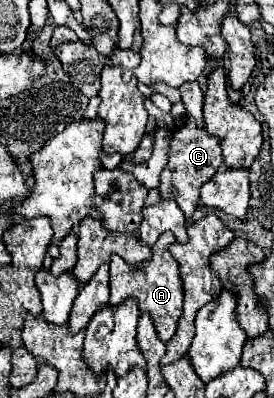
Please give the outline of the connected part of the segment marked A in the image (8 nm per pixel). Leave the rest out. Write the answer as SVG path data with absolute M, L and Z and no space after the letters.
M162 233L152 245L152 257L138 267L124 263L118 255L114 255L110 263L110 305L116 307L130 297L136 299L140 313L148 313L152 317L158 337L164 343L174 335L178 317L182 315L182 279L178 275L178 263L168 251L170 243L174 243L174 235Z

